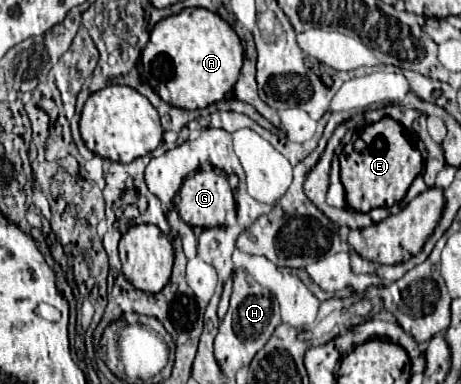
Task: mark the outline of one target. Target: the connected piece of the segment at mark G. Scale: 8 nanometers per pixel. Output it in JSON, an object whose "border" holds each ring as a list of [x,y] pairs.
{"border":[[[197,171],[191,177],[185,177],[181,191],[179,191],[179,205],[177,211],[185,223],[191,227],[221,227],[225,223],[225,215],[235,209],[235,199],[233,191],[227,183],[227,175],[221,171]]]}

